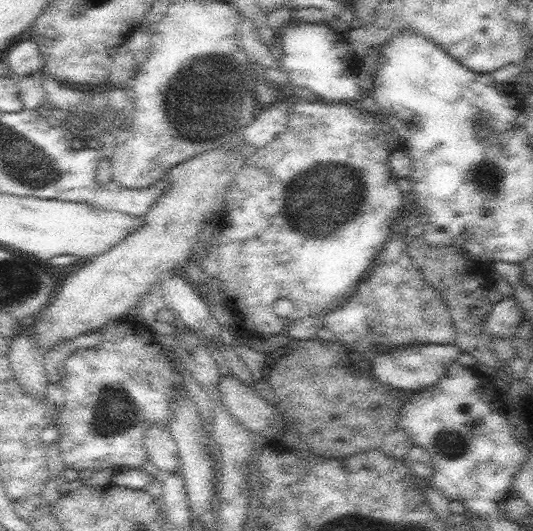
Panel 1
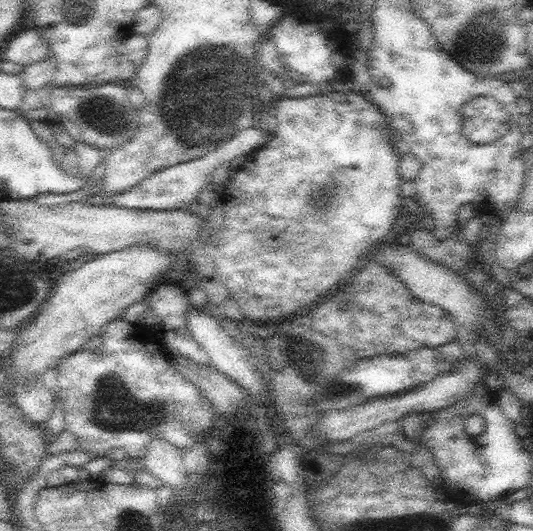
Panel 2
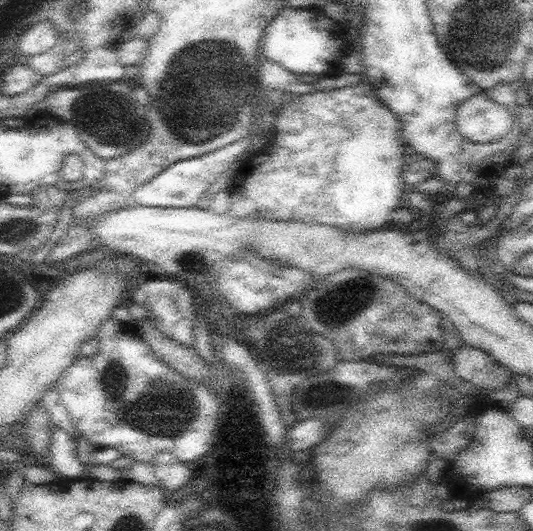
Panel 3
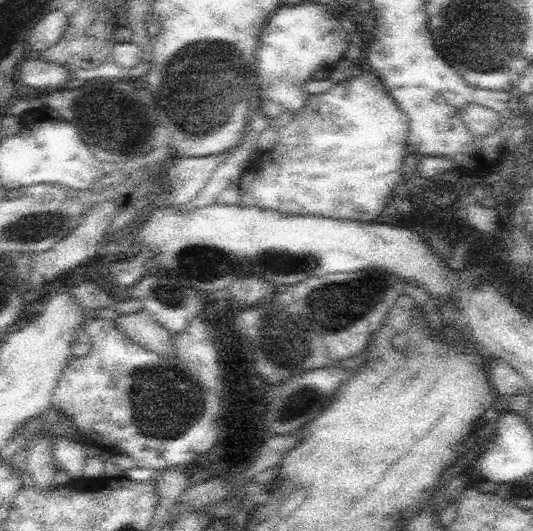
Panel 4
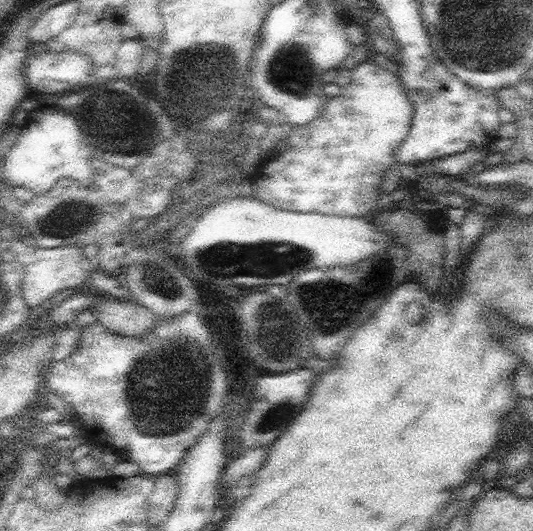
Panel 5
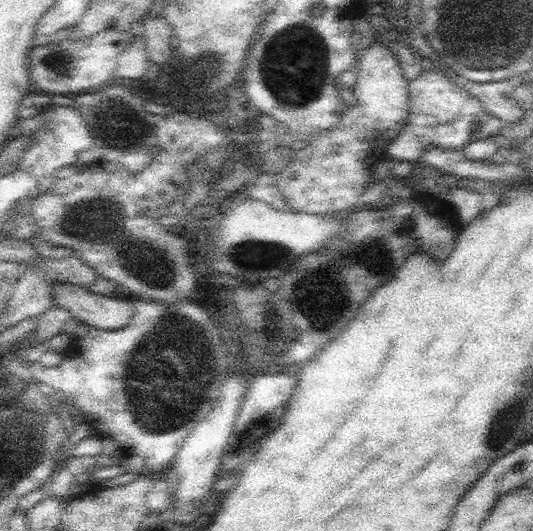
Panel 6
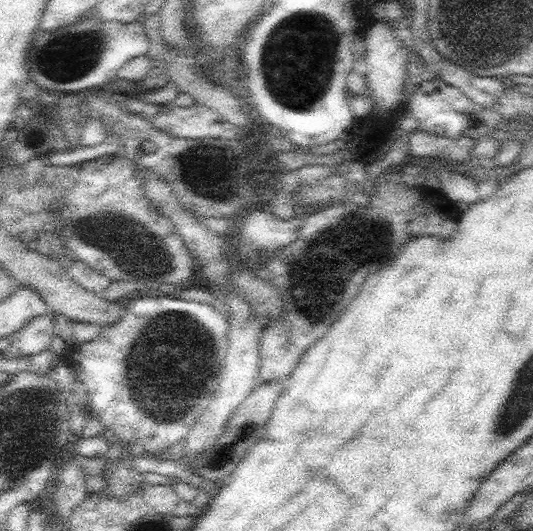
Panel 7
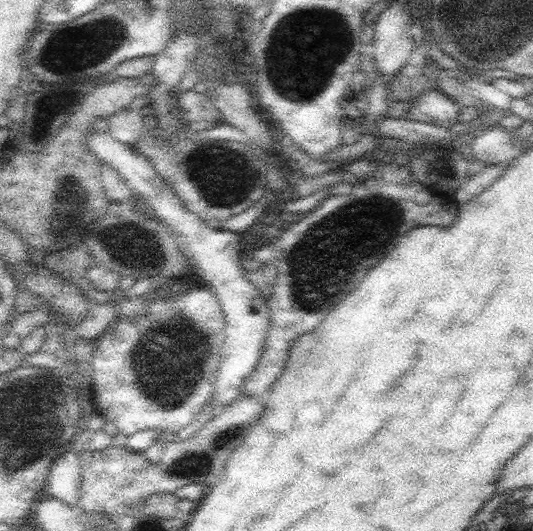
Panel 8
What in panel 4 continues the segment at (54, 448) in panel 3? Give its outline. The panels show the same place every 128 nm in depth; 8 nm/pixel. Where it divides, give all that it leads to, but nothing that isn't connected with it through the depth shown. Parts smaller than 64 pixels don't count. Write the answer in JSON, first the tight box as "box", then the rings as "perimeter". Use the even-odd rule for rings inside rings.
{"box":[54,435,88,479],"perimeter":[[[65,435],[54,444],[54,460],[58,469],[66,470],[72,479],[80,479],[84,474],[84,466],[88,456],[88,446],[74,442]]]}

